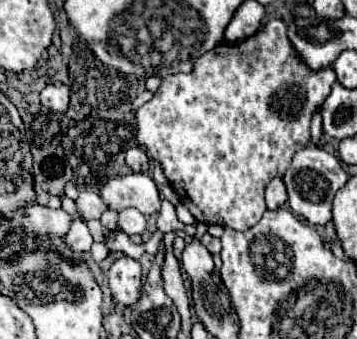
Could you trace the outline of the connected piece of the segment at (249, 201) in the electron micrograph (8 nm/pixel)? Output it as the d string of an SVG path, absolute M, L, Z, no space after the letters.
M270 20L266 26L262 26L254 36L250 36L242 44L234 44L234 46L218 44L212 52L206 52L204 56L200 56L200 60L196 60L192 72L188 72L188 74L182 74L180 72L180 74L166 76L162 80L162 86L152 96L152 100L148 100L146 104L142 104L136 110L136 120L138 120L138 134L136 134L136 138L138 138L140 146L146 148L146 152L150 154L150 158L154 158L160 164L164 176L174 186L174 190L180 196L182 204L190 210L190 214L198 222L204 222L204 224L220 224L220 226L228 226L228 228L234 228L234 230L248 230L266 212L266 202L264 202L264 188L266 188L266 184L274 176L284 176L284 172L288 170L288 164L292 162L292 156L298 150L302 150L302 148L308 146L308 142L310 142L310 120L312 120L312 112L316 108L320 108L320 104L326 100L326 96L332 90L332 84L334 82L336 82L336 74L334 74L332 68L318 70L318 72L310 70L298 58L296 50L292 48L290 40L286 38L286 24L282 20Z

